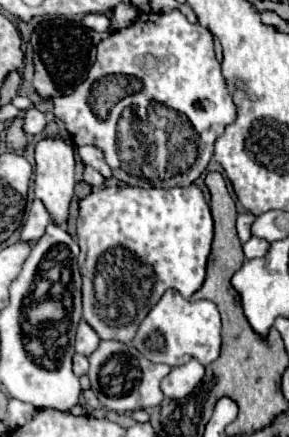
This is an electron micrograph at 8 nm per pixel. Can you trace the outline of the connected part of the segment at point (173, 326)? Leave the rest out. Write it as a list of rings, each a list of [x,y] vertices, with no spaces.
[[[169,289],[139,325],[133,345],[143,357],[153,363],[179,367],[189,359],[197,359],[201,365],[209,365],[219,357],[221,347],[219,311],[211,301],[187,301],[179,291]]]

